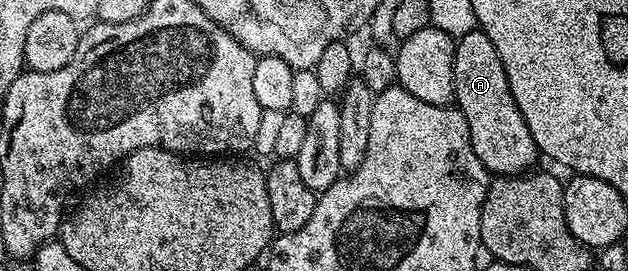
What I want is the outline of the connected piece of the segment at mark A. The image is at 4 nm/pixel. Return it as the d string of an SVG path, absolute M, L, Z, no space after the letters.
M476 30L455 40L453 86L454 103L469 126L473 150L488 173L496 177L518 176L530 169L537 157L537 149L529 134L529 126L525 126L525 118L509 90L505 66L501 66L497 46L489 42L489 34Z

